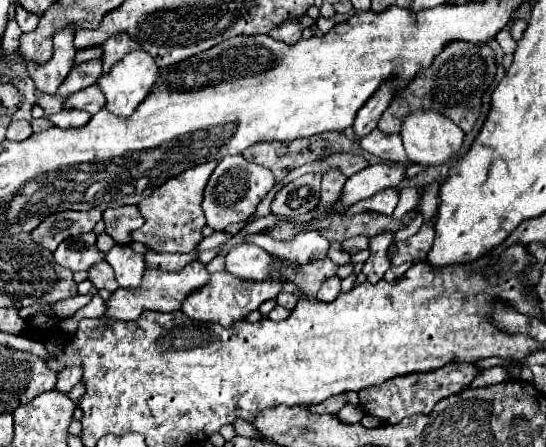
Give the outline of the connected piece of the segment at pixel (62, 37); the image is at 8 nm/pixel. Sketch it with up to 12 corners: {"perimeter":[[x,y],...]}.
{"perimeter":[[57,31],[47,63],[26,63],[35,87],[57,95],[73,67],[73,31]]}

